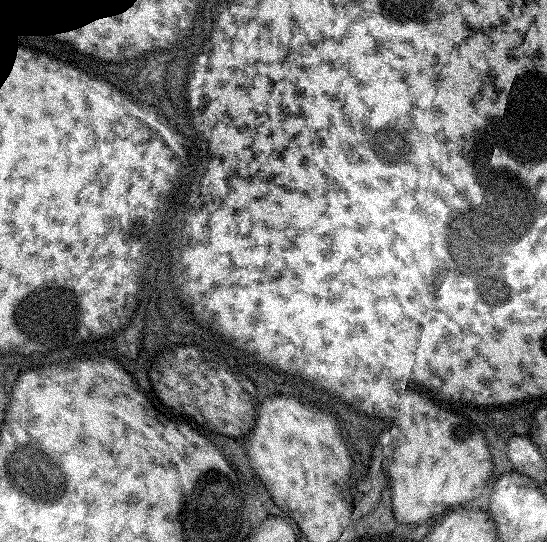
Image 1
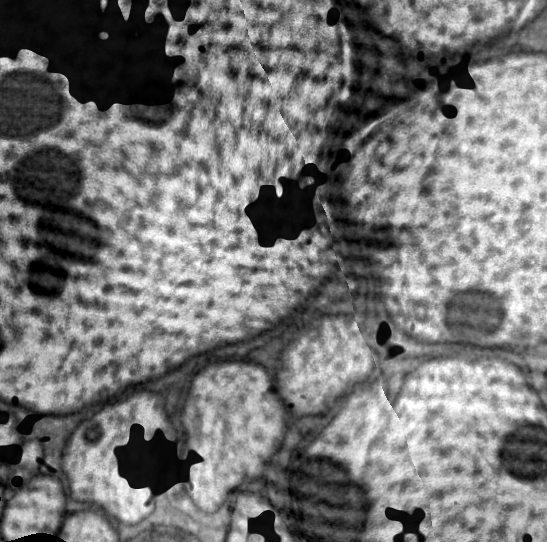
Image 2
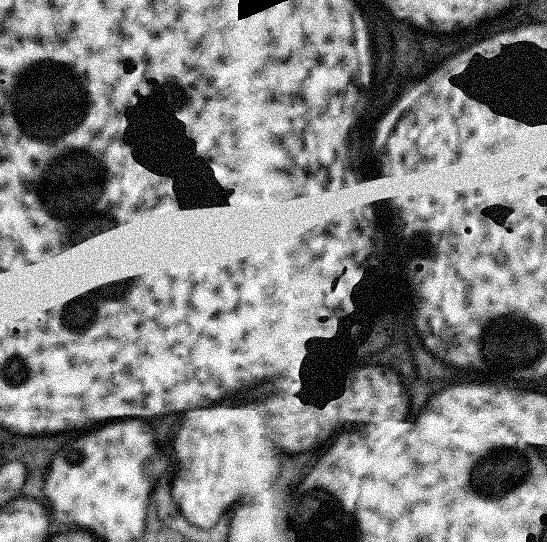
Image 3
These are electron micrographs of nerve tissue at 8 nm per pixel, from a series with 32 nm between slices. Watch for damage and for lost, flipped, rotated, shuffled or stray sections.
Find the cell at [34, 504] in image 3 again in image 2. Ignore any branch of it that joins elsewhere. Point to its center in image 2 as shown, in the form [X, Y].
[30, 520]

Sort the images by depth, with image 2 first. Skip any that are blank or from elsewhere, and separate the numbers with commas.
2, 3, 1

